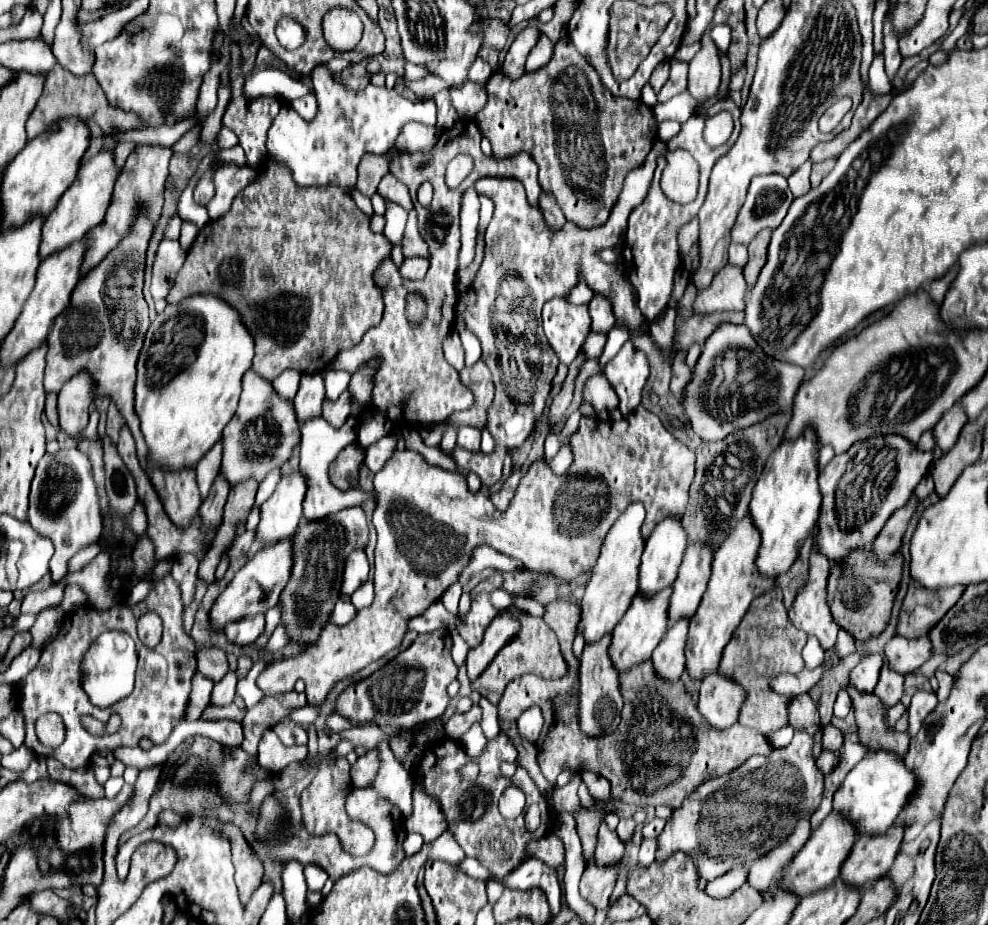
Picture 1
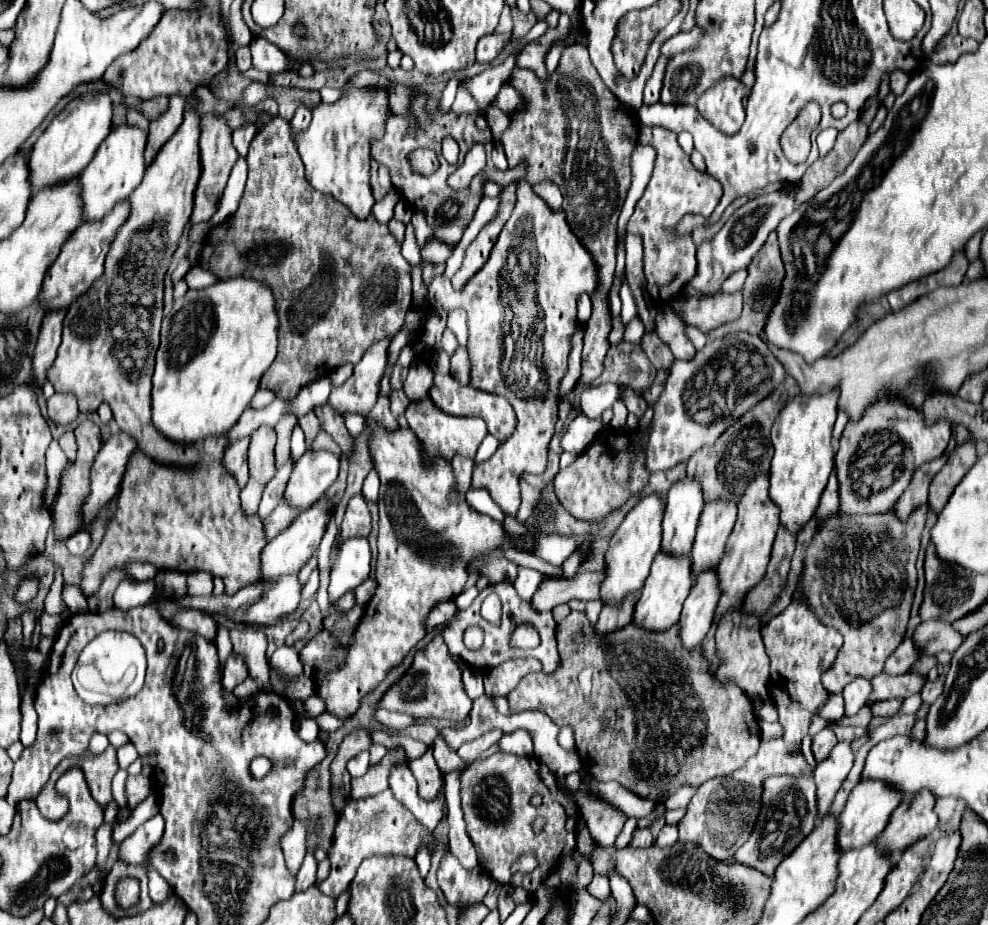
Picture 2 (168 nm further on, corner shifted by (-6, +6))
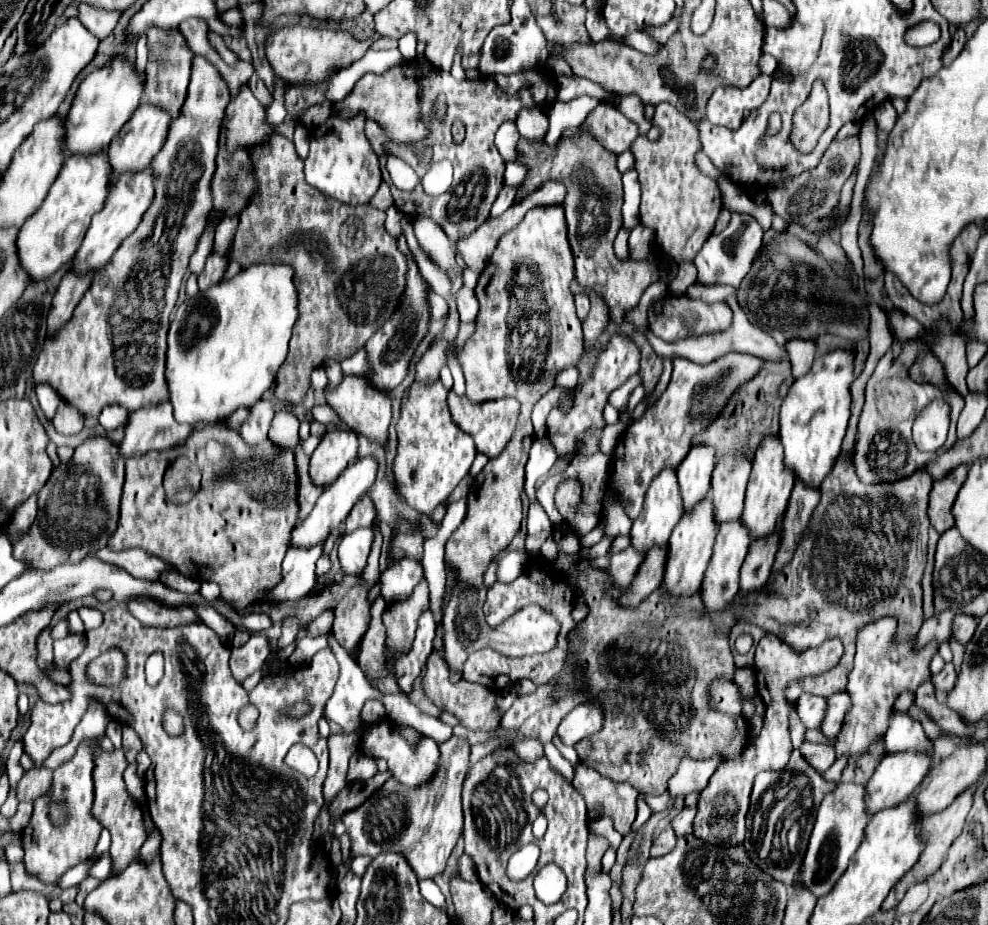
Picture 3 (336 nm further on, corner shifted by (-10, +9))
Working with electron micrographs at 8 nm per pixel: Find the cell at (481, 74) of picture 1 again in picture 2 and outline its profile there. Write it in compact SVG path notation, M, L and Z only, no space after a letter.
M488 34L480 38L476 46L476 62L492 62L498 56L498 52L504 48L504 44L506 44L506 36Z

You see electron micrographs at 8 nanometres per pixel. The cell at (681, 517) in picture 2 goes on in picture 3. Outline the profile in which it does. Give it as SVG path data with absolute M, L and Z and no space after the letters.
M692 445L690 453L678 465L678 481L686 511L702 501L710 489L710 477L716 465L716 451L710 445Z

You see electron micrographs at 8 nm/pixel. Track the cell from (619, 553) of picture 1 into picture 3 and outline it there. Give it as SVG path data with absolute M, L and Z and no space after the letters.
M668 467L662 469L656 479L650 483L648 491L646 491L646 499L644 499L644 509L640 513L640 517L634 521L630 537L632 537L632 547L640 553L646 553L648 549L652 549L654 545L658 547L666 547L672 529L676 527L676 523L682 519L684 515L684 507L682 507L682 495L678 491L678 477L676 477L676 469Z

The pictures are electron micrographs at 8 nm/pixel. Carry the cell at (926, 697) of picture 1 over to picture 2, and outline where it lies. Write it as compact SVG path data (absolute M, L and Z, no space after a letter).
M938 678L936 682L926 682L922 688L922 702L932 704L942 694L942 686L944 686L942 678Z

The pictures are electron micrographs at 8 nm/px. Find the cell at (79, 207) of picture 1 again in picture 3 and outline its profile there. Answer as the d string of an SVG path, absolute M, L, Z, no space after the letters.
M140 105L138 111L132 115L132 119L126 123L126 127L120 129L120 133L112 139L108 147L108 157L112 163L112 181L116 181L124 171L140 171L148 167L148 163L156 157L156 153L162 149L166 135L170 127L170 115L154 105Z

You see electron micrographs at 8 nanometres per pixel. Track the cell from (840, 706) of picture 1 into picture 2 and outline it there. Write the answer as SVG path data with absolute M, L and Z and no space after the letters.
M832 694L832 696L828 698L828 702L820 708L818 714L820 714L822 718L830 720L830 722L844 718L844 702L842 702L842 694Z

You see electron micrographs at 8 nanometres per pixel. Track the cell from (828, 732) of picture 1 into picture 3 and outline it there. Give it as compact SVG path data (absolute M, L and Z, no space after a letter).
M802 743L800 753L818 773L824 773L836 759L834 747L828 743Z

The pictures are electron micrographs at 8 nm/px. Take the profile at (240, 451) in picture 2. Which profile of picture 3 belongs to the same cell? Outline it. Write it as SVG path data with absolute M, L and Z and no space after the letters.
M262 399L256 405L252 405L250 413L248 413L248 419L240 427L242 439L250 445L262 443L268 437L268 429L270 429L270 423L274 419L274 413L276 411L274 411L272 399Z

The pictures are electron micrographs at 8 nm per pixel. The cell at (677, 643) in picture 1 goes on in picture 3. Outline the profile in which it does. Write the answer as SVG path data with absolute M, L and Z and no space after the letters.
M742 519L720 525L716 545L714 545L714 555L708 563L708 569L706 569L704 581L702 581L702 601L704 601L706 609L710 609L710 611L724 609L730 603L730 599L738 593L738 589L740 589L738 587L738 571L744 563L748 547L750 547L750 535L746 535L746 529L742 527Z

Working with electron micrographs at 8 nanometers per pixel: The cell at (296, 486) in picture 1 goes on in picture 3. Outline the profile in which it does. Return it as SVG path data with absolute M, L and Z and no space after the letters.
M348 429L326 431L310 459L310 477L318 485L332 483L358 457L358 435Z

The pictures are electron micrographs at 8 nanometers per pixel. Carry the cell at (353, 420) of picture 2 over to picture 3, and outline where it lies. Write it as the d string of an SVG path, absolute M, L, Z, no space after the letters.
M322 405L322 407L314 407L314 419L320 421L322 425L338 425L340 423L340 417L328 407L328 405Z

